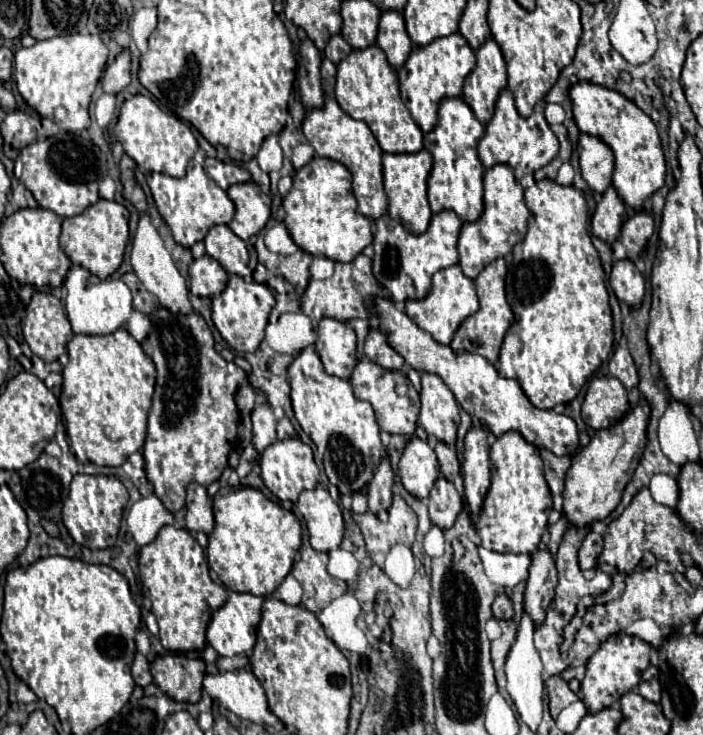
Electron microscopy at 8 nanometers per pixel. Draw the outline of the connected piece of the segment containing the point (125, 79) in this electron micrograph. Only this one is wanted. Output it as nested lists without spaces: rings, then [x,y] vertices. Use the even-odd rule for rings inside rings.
[[[125,47],[115,61],[111,61],[103,75],[103,91],[105,93],[119,93],[131,81],[131,51]]]

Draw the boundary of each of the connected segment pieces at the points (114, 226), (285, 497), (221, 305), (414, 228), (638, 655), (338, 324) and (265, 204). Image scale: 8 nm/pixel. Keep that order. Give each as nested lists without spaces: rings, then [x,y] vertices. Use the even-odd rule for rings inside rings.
[[[99,199],[95,205],[89,205],[81,215],[63,219],[63,231],[59,239],[61,249],[65,251],[65,255],[73,265],[87,269],[99,279],[107,279],[119,269],[123,261],[123,253],[129,241],[127,219],[129,219],[129,213],[121,203]]]
[[[299,437],[277,439],[259,457],[261,479],[271,493],[275,493],[281,501],[297,501],[299,493],[305,489],[313,489],[319,481],[319,467],[313,461],[313,451]]]
[[[231,275],[225,291],[213,297],[213,323],[221,337],[235,349],[235,351],[249,351],[253,353],[265,337],[265,325],[269,313],[275,305],[275,297],[267,285],[261,283],[247,283],[239,275]]]
[[[427,149],[405,155],[383,153],[383,183],[389,199],[389,215],[397,219],[397,223],[401,223],[413,235],[425,233],[425,227],[429,227],[429,219],[433,217],[427,201],[427,179],[431,173],[431,165],[433,157]]]
[[[627,633],[609,637],[593,655],[593,659],[589,659],[587,675],[581,681],[581,691],[585,695],[583,701],[589,713],[597,713],[603,707],[611,707],[611,703],[615,703],[621,695],[637,687],[643,671],[649,667],[649,655],[651,655],[651,645],[639,637],[631,637]]]
[[[325,317],[317,325],[315,351],[329,375],[349,379],[357,363],[357,337],[349,323]]]
[[[253,181],[231,185],[227,195],[235,203],[235,217],[229,227],[237,237],[247,241],[249,237],[257,235],[269,221],[271,199]]]

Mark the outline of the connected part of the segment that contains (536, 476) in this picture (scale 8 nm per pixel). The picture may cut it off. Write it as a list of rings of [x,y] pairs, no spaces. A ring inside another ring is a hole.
[[[519,431],[501,435],[491,445],[491,487],[483,509],[475,519],[475,529],[485,549],[497,553],[529,553],[533,555],[541,543],[547,517],[553,509],[553,497],[543,475],[539,449],[523,439]]]

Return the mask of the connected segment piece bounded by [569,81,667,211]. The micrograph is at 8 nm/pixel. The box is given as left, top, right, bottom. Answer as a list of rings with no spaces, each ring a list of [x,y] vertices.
[[[581,81],[573,85],[569,97],[573,101],[573,115],[581,133],[599,137],[605,145],[611,147],[615,155],[615,191],[627,207],[631,207],[633,211],[643,211],[651,195],[663,187],[667,173],[663,147],[655,123],[633,101],[625,99],[617,91],[609,91],[607,87],[595,83]]]

